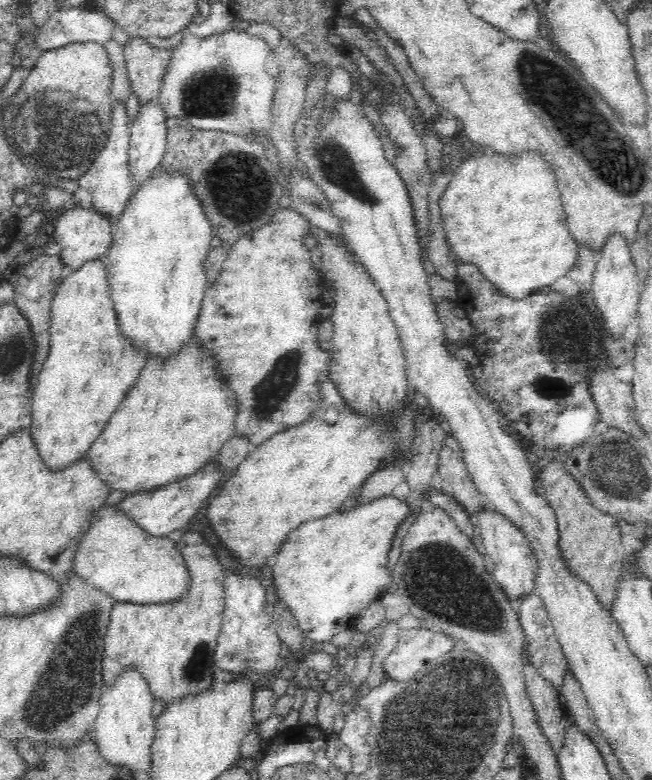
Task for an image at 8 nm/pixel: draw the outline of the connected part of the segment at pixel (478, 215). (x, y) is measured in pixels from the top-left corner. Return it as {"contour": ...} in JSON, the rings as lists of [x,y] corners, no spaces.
{"contour":[[[534,150],[518,154],[496,152],[492,156],[479,154],[465,159],[454,166],[452,180],[440,198],[439,205],[453,257],[458,262],[477,264],[486,279],[512,298],[521,299],[530,296],[531,292],[550,287],[560,276],[568,274],[578,260],[579,244],[570,236],[566,226],[556,174],[550,164],[546,164],[542,154]]]}

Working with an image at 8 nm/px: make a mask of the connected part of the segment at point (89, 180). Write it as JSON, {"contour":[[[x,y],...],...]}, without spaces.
{"contour":[[[115,100],[111,114],[109,135],[104,148],[98,153],[92,166],[79,177],[79,186],[91,193],[91,204],[98,211],[110,218],[115,218],[125,209],[124,205],[134,192],[134,185],[130,178],[129,165],[129,126],[127,104],[122,100]]]}

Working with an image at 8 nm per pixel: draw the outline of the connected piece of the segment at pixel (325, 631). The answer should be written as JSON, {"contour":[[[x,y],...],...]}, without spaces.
{"contour":[[[392,494],[362,501],[352,510],[336,510],[330,516],[306,521],[288,534],[288,540],[284,542],[274,564],[272,582],[276,598],[280,597],[292,609],[308,643],[319,645],[330,641],[334,634],[342,630],[354,628],[370,602],[384,596],[393,580],[393,572],[388,570],[388,552],[398,526],[410,515],[411,504],[394,498]]]}

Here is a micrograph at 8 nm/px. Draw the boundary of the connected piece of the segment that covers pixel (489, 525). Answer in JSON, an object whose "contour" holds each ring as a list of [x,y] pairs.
{"contour":[[[488,505],[482,508],[482,512],[478,512],[476,518],[482,530],[485,554],[494,562],[493,576],[508,598],[514,596],[514,600],[518,600],[523,594],[534,592],[535,560],[522,531],[509,518],[499,514]]]}

